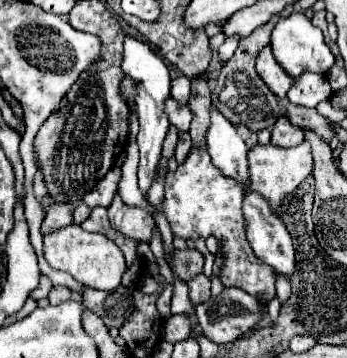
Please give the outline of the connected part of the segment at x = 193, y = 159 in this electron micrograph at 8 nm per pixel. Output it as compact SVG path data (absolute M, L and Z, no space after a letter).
M194 79L192 81L192 95L189 99L189 108L194 113L190 135L194 141L194 147L186 159L176 171L168 171L166 175L166 201L164 201L164 213L170 221L170 227L174 235L182 239L198 239L198 237L208 237L214 235L218 243L224 249L224 271L220 275L220 281L228 287L240 287L248 291L250 295L262 293L264 297L260 299L264 305L276 295L274 291L274 281L276 273L270 269L270 265L262 263L254 251L250 249L246 241L246 227L244 227L244 217L242 217L242 197L246 193L246 187L242 187L238 181L224 177L220 169L216 169L208 157L208 149L204 143L204 133L208 125L208 107L210 107L210 89L204 79Z

